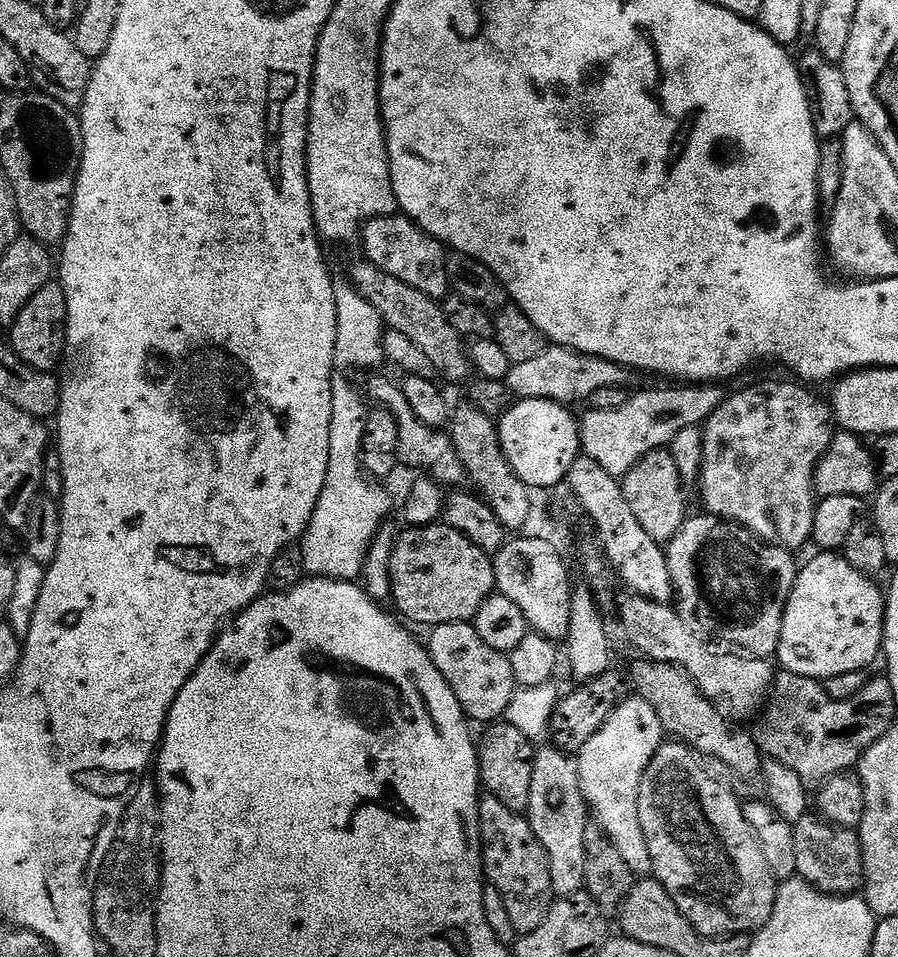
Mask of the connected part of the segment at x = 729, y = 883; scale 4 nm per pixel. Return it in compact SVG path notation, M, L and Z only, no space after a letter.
M661 744L640 787L640 832L650 850L655 879L703 936L755 934L770 922L778 879L768 865L765 845L743 816L741 797L707 770L687 744Z

